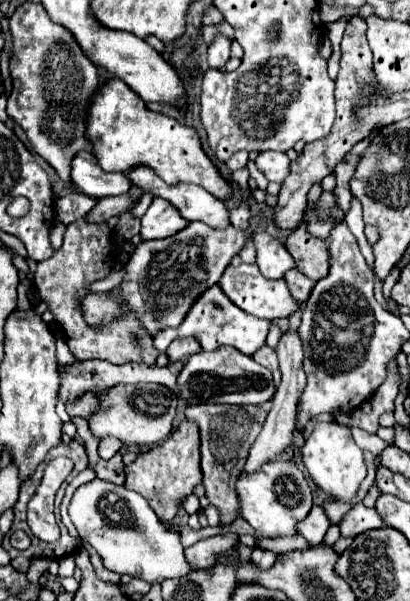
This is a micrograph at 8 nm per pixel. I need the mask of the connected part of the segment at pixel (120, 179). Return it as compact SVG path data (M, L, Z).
M81 151L81 155L73 159L71 179L85 195L95 199L109 195L125 195L131 187L131 181L125 173L103 171L97 165L97 159L87 151Z

